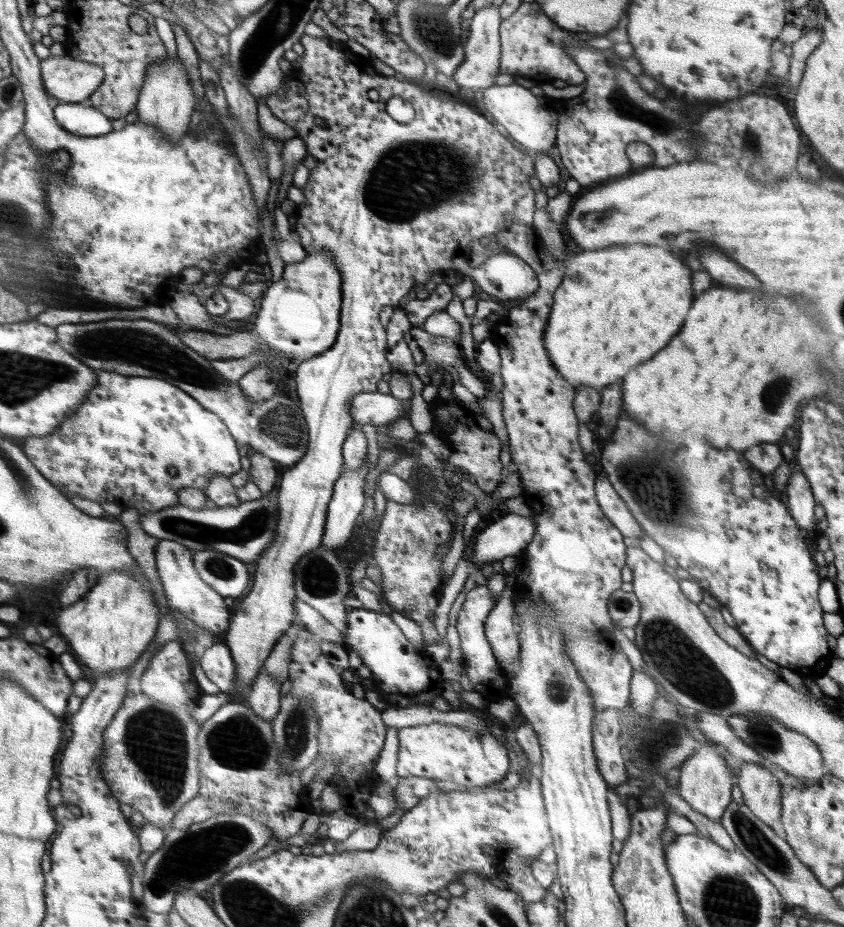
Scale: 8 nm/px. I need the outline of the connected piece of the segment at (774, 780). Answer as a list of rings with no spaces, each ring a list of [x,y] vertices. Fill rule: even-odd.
[[[766,762],[742,763],[739,777],[736,778],[736,785],[741,788],[743,802],[753,812],[753,815],[771,827],[774,822],[778,822],[782,815],[781,784],[780,776],[772,775],[764,767],[764,764]]]

